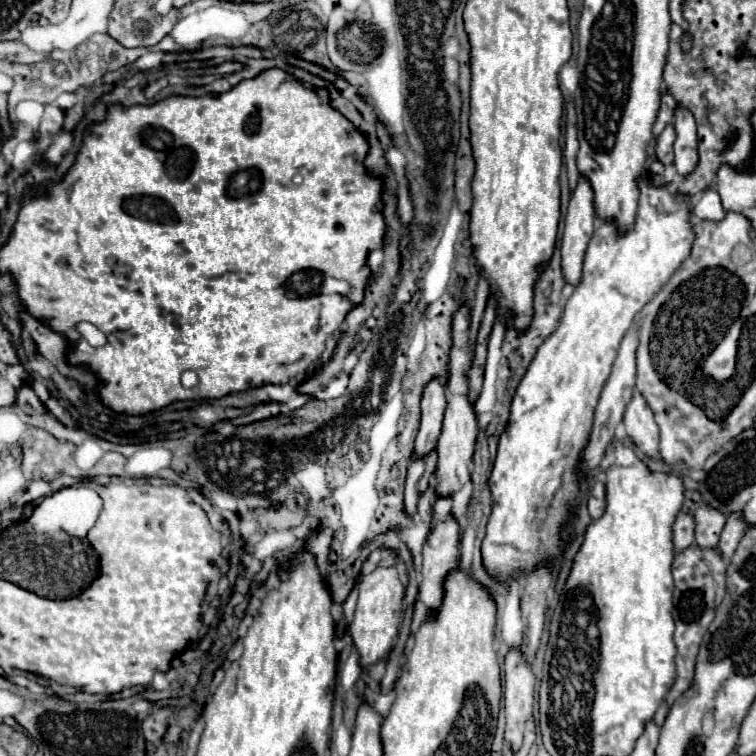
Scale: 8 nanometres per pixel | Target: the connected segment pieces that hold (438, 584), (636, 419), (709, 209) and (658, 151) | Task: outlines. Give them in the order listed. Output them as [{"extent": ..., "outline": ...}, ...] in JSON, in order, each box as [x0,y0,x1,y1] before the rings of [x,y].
[{"extent":[419,496,459,610],"outline":[[[435,496],[433,502],[433,528],[423,544],[423,582],[419,586],[419,598],[427,604],[429,610],[437,608],[443,598],[443,578],[457,566],[457,540],[459,540],[459,524],[453,516],[453,498],[451,496]]]},{"extent":[623,392,659,458],"outline":[[[633,392],[631,402],[625,408],[623,424],[627,430],[627,436],[635,442],[639,452],[645,456],[657,458],[659,456],[659,428],[653,420],[653,412],[647,406],[641,392]]]},{"extent":[693,196,725,220],"outline":[[[719,196],[701,198],[701,202],[695,204],[693,214],[697,218],[703,218],[703,220],[723,220],[725,218],[725,210],[721,206],[721,198]]]},{"extent":[655,124,675,164],"outline":[[[667,124],[665,130],[655,138],[655,156],[661,164],[673,162],[673,142],[675,142],[675,130],[673,124]]]}]

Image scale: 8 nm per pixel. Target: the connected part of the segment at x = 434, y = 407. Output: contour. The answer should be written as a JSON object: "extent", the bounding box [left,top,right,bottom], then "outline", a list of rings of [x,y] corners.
{"extent":[415,378,445,456],"outline":[[[431,378],[421,394],[421,428],[415,440],[417,456],[425,456],[437,446],[445,404],[445,382],[441,378]]]}

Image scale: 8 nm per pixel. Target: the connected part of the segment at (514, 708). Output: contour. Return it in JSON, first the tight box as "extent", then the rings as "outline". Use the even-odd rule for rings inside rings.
{"extent":[505,644,535,752],"outline":[[[515,644],[505,656],[505,742],[513,746],[513,752],[521,748],[523,726],[533,710],[535,674],[531,664],[525,664],[521,656],[521,644]]]}

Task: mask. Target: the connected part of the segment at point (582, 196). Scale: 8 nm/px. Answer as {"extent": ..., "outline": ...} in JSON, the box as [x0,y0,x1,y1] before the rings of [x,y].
{"extent":[561,174,595,284],"outline":[[[579,174],[577,186],[569,200],[565,230],[563,230],[563,240],[561,240],[563,276],[571,284],[577,284],[581,278],[583,254],[591,240],[593,228],[595,228],[593,188],[591,188],[589,180],[583,174]]]}

